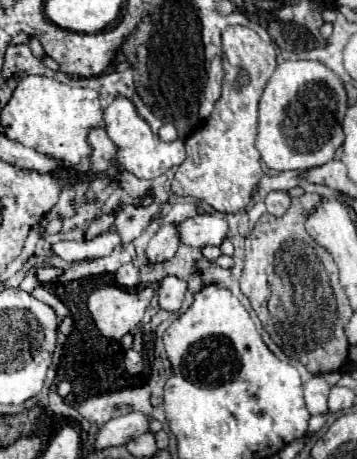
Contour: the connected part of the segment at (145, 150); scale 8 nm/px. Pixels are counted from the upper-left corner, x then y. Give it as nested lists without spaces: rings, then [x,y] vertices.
[[[118,96],[112,106],[104,110],[104,130],[108,132],[108,138],[116,144],[116,164],[120,164],[120,170],[132,172],[138,178],[156,178],[172,166],[180,166],[182,160],[185,160],[184,140],[160,140],[158,134],[154,134],[150,126],[138,116],[134,104],[124,96]]]

